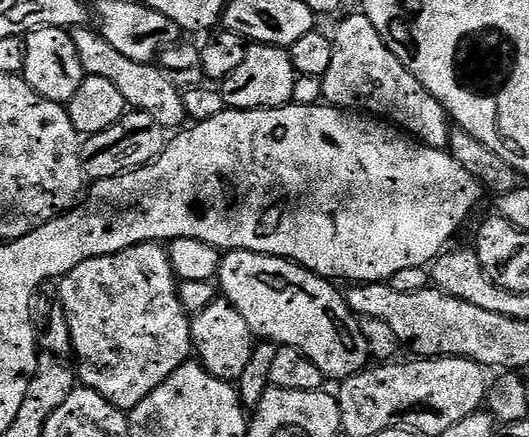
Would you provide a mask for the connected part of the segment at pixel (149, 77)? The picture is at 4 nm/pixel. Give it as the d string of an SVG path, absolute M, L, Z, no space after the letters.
M90 26L74 28L71 36L73 43L77 45L77 55L81 57L84 72L93 77L105 77L105 81L113 81L121 97L125 97L128 108L149 113L149 117L153 117L153 121L157 121L157 125L165 129L179 129L188 122L183 91L173 85L173 81L169 81L167 74L158 65L129 61L129 57L117 53L117 49L113 49L113 45L105 41L103 34Z

